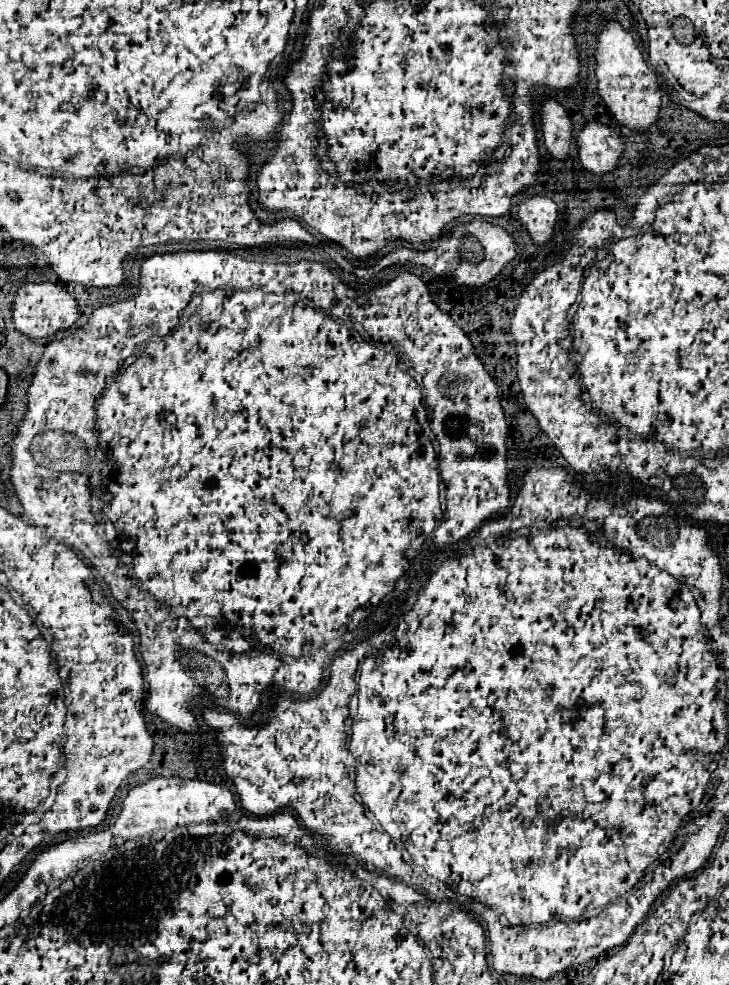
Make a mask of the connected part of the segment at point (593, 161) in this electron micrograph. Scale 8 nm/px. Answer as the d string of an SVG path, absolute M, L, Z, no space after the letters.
M588 123L578 133L578 155L594 175L606 175L618 167L624 153L624 139L610 127L600 123Z

